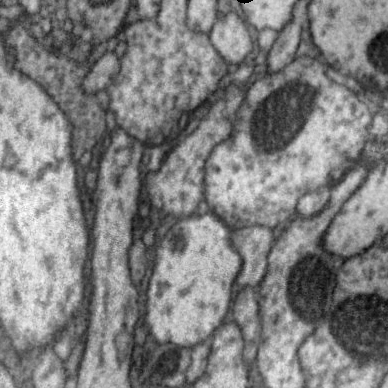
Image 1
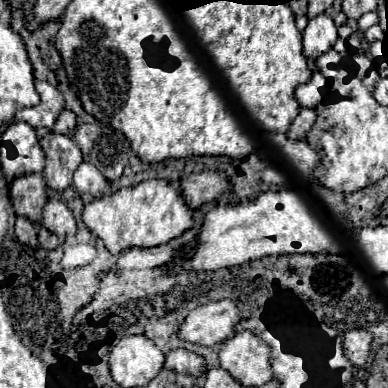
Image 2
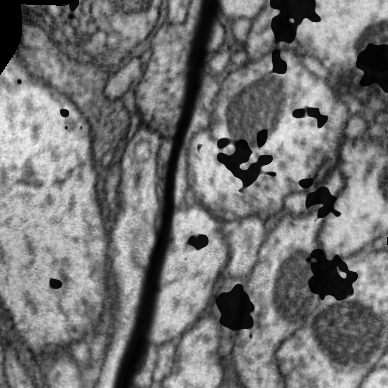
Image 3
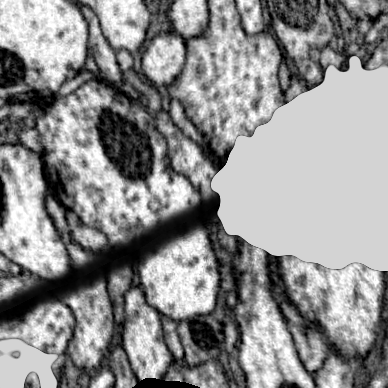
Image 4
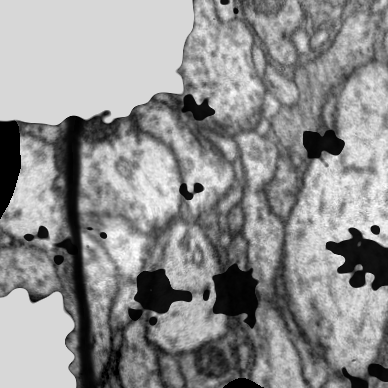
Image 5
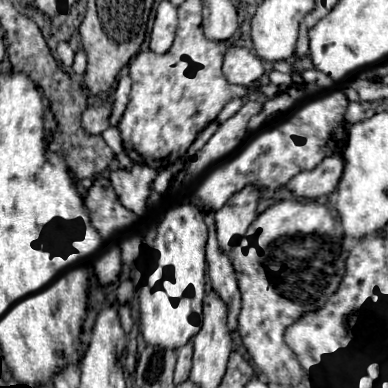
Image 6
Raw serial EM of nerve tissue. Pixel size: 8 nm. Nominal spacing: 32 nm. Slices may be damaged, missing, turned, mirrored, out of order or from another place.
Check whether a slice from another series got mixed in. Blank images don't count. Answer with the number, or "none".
2

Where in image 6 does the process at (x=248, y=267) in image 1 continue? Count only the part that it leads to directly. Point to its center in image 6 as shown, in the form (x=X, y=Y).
(x=237, y=212)

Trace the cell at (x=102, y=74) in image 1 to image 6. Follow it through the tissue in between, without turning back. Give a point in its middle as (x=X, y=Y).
(x=94, y=121)

